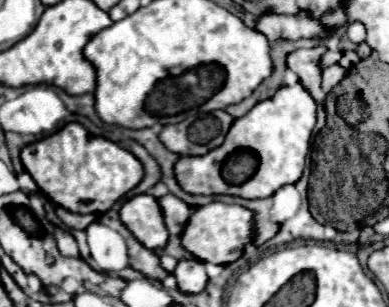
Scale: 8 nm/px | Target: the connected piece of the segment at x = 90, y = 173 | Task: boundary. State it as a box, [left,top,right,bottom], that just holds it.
[21,122,143,214]

